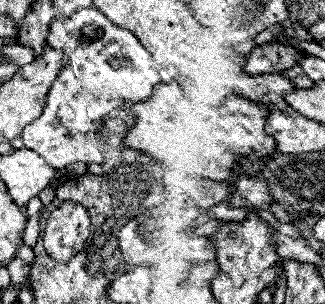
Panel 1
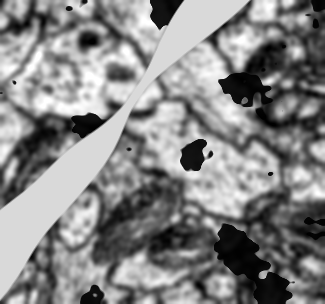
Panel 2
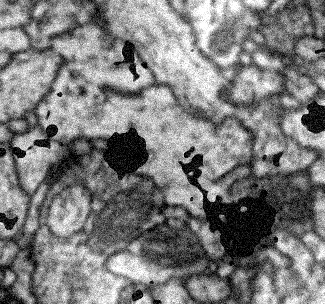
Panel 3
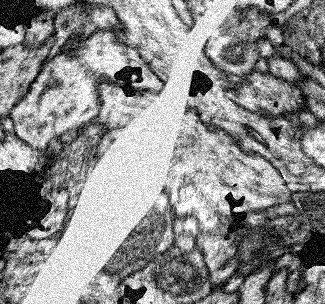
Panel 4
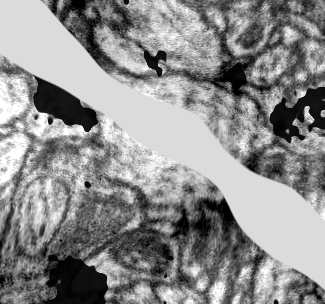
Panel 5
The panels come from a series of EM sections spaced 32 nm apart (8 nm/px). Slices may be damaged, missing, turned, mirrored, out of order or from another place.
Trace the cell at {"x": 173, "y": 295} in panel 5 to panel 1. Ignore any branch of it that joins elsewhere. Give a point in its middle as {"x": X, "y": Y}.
{"x": 196, "y": 248}

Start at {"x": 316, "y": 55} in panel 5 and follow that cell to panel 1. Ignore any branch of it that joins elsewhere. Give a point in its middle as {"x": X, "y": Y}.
{"x": 316, "y": 68}

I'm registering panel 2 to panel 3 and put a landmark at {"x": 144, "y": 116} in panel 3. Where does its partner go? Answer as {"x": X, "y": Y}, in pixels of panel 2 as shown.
{"x": 155, "y": 129}

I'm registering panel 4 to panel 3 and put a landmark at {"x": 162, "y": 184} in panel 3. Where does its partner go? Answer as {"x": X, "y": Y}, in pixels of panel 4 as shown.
{"x": 177, "y": 189}

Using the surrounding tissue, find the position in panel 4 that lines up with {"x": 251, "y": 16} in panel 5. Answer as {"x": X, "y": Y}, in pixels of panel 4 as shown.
{"x": 230, "y": 37}

